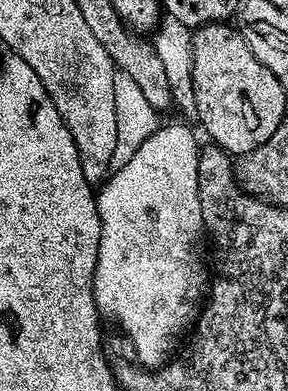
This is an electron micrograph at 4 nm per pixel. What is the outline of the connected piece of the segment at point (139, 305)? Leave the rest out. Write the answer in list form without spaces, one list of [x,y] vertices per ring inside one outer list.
[[[171,123],[168,125],[161,125],[158,127],[149,138],[145,141],[145,145],[141,145],[141,149],[137,149],[137,153],[133,153],[133,157],[129,157],[128,159],[122,160],[108,174],[105,182],[98,188],[97,191],[97,202],[99,205],[99,220],[101,221],[101,241],[99,242],[99,252],[97,253],[97,263],[95,265],[95,272],[93,273],[93,297],[95,298],[95,308],[98,309],[100,316],[104,320],[115,318],[115,323],[117,326],[120,327],[121,330],[124,331],[125,334],[128,335],[129,338],[131,338],[131,347],[133,350],[135,350],[134,358],[138,360],[142,366],[148,368],[148,369],[158,369],[164,364],[168,362],[176,354],[177,346],[175,347],[175,342],[178,341],[179,335],[186,336],[188,332],[192,330],[193,324],[201,310],[201,300],[204,298],[205,292],[208,290],[209,287],[209,271],[207,268],[207,271],[205,268],[203,268],[203,255],[201,252],[199,252],[199,238],[202,240],[204,238],[205,232],[203,230],[203,218],[201,217],[201,201],[197,197],[197,161],[199,160],[199,149],[200,144],[198,142],[195,143],[195,135],[193,132],[190,131],[189,128],[186,127],[183,123]]]

